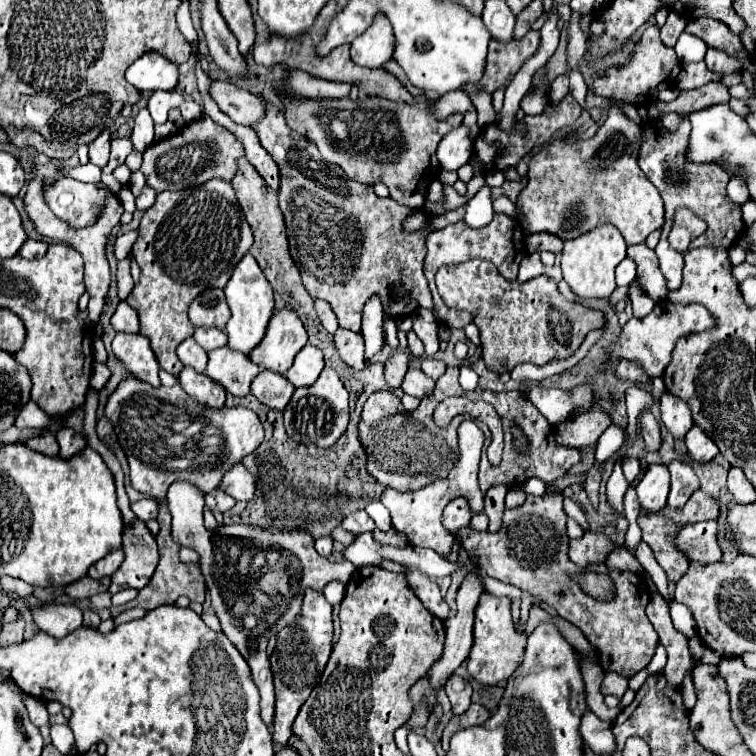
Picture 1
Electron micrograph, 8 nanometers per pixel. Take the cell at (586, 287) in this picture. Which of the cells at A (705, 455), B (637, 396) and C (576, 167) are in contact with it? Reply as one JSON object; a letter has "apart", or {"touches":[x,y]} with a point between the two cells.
{"A":"apart","B":"apart","C":{"touches":[598,227]}}

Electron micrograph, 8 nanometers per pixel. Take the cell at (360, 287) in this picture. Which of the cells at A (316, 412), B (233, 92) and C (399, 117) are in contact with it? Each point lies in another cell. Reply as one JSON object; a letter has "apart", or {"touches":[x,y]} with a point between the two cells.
{"A":"apart","B":{"touches":[262,117]},"C":{"touches":[321,156]}}

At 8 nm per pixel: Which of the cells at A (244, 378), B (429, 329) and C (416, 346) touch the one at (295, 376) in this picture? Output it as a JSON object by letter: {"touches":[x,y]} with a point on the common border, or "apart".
{"A":"apart","B":"apart","C":"apart"}

